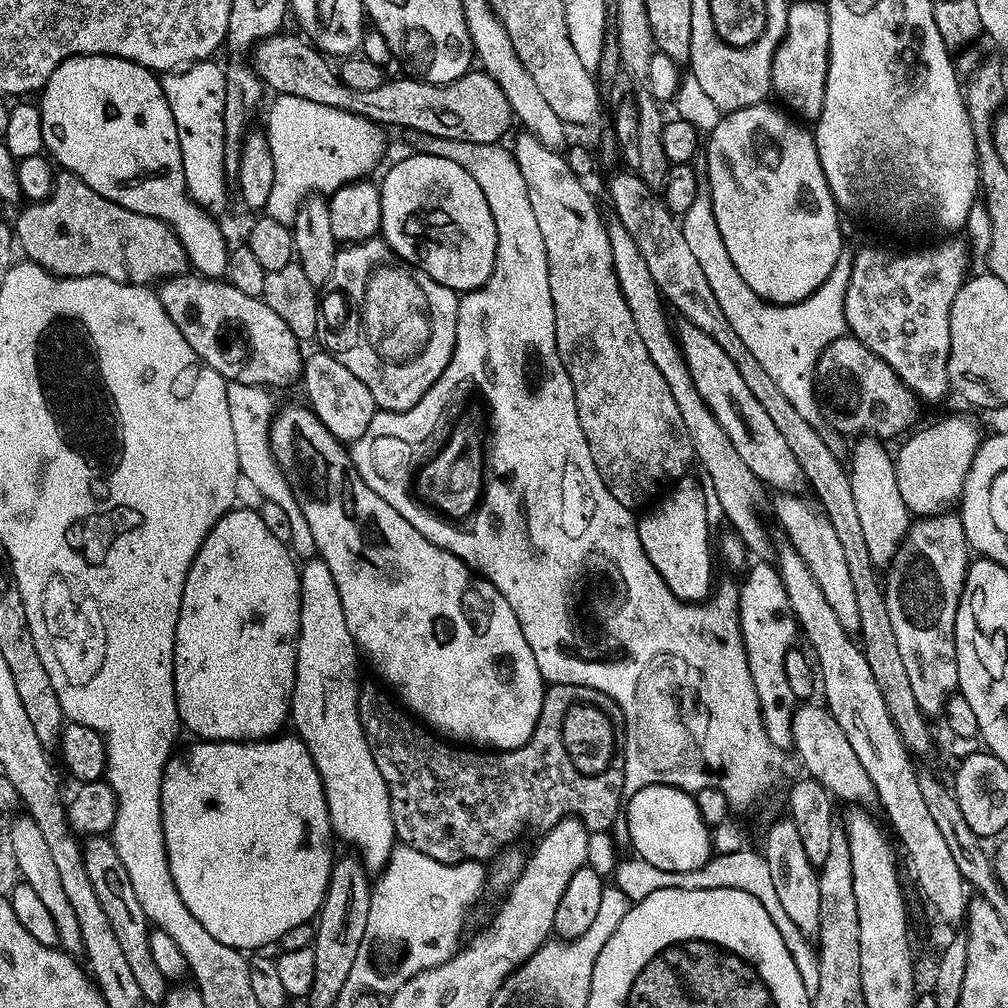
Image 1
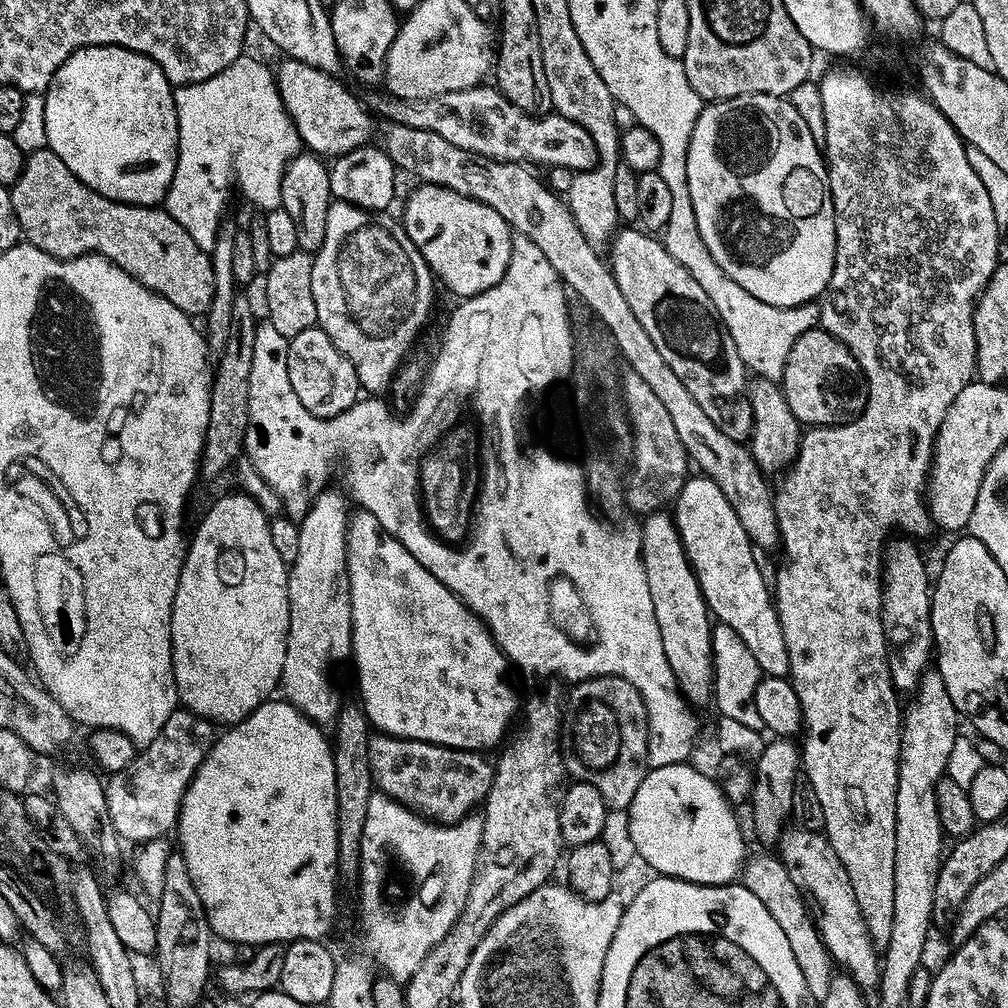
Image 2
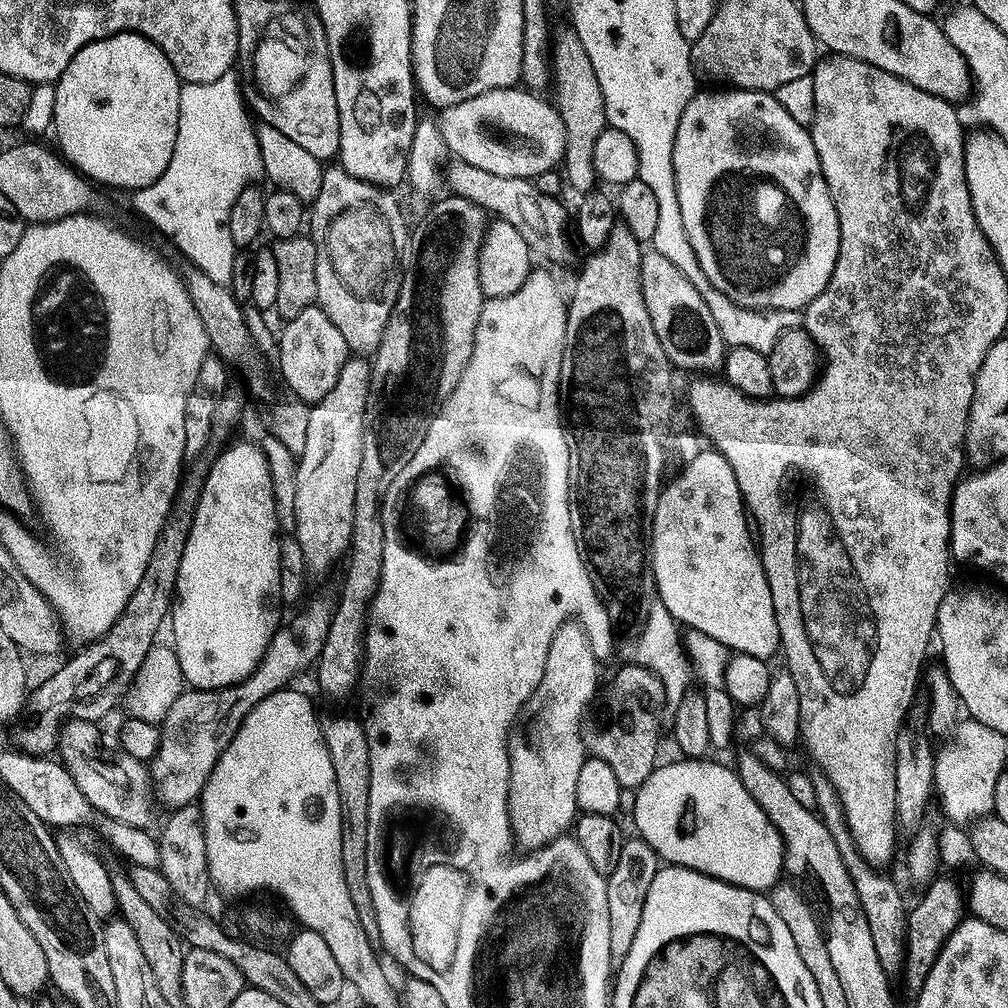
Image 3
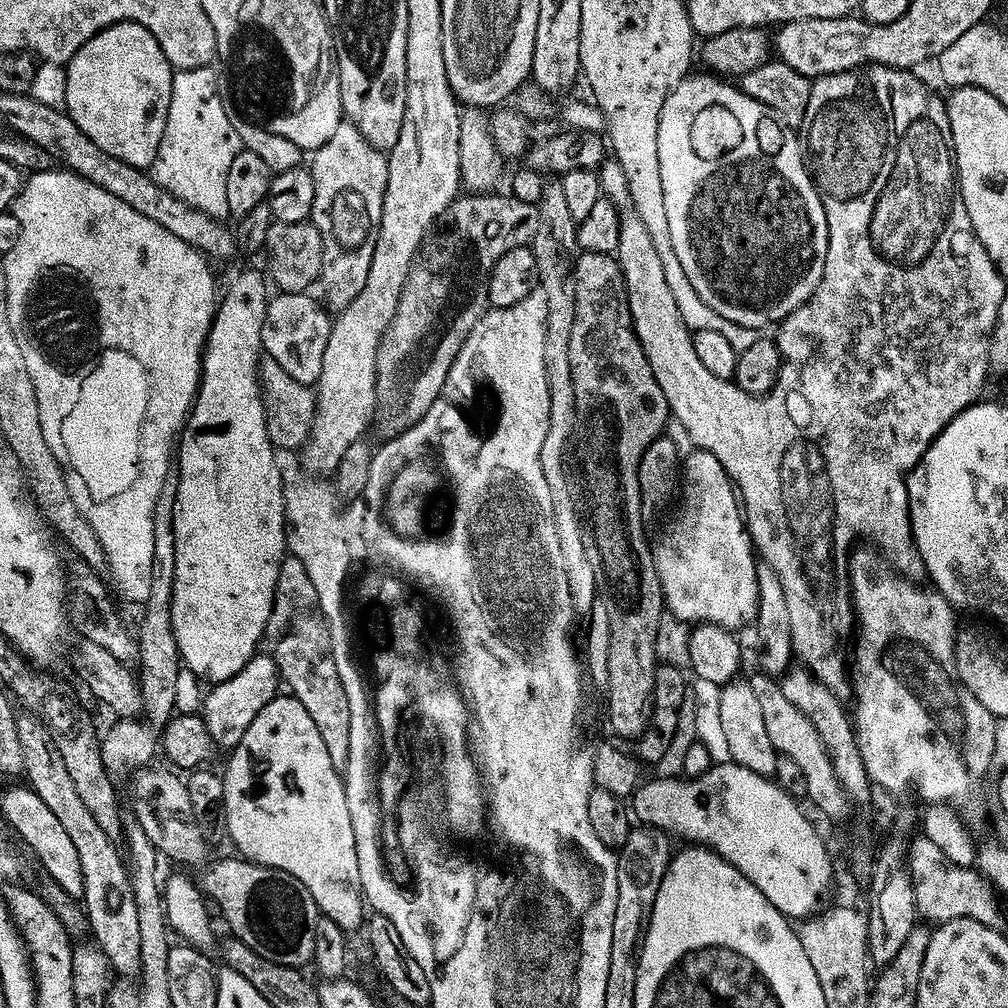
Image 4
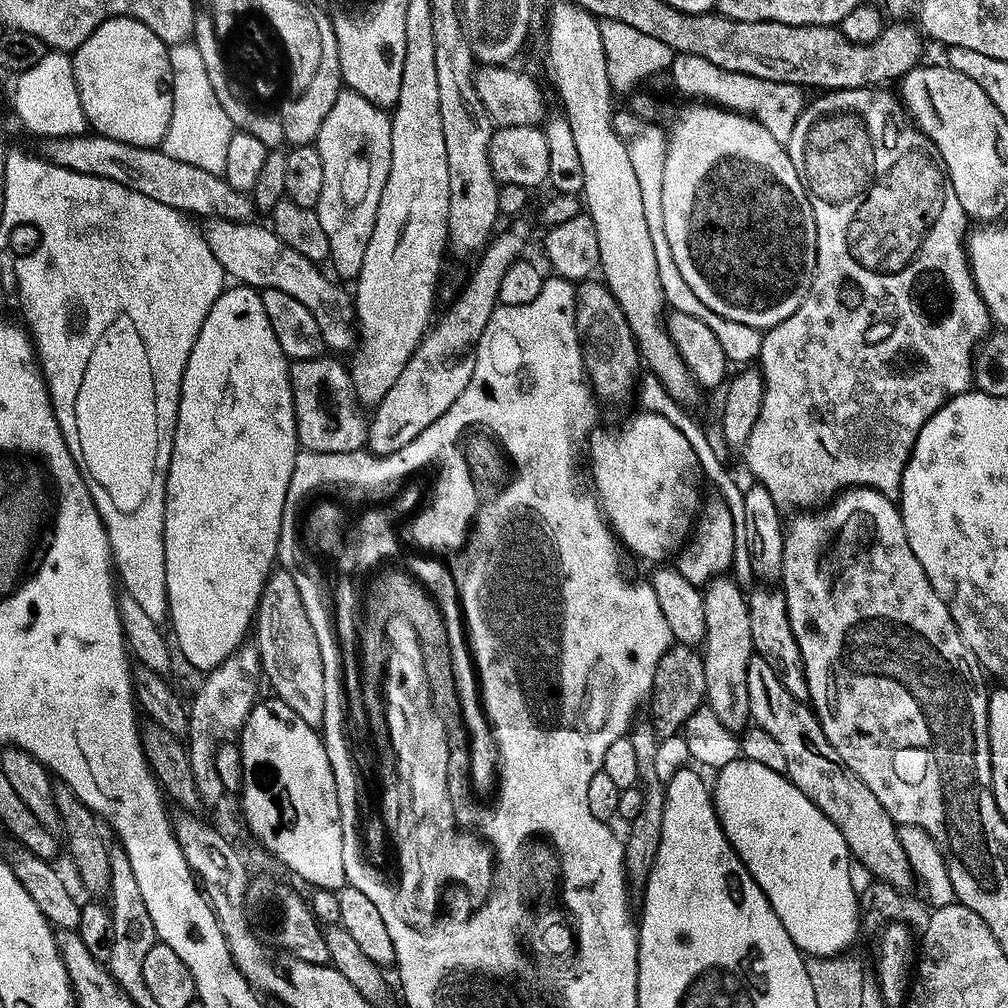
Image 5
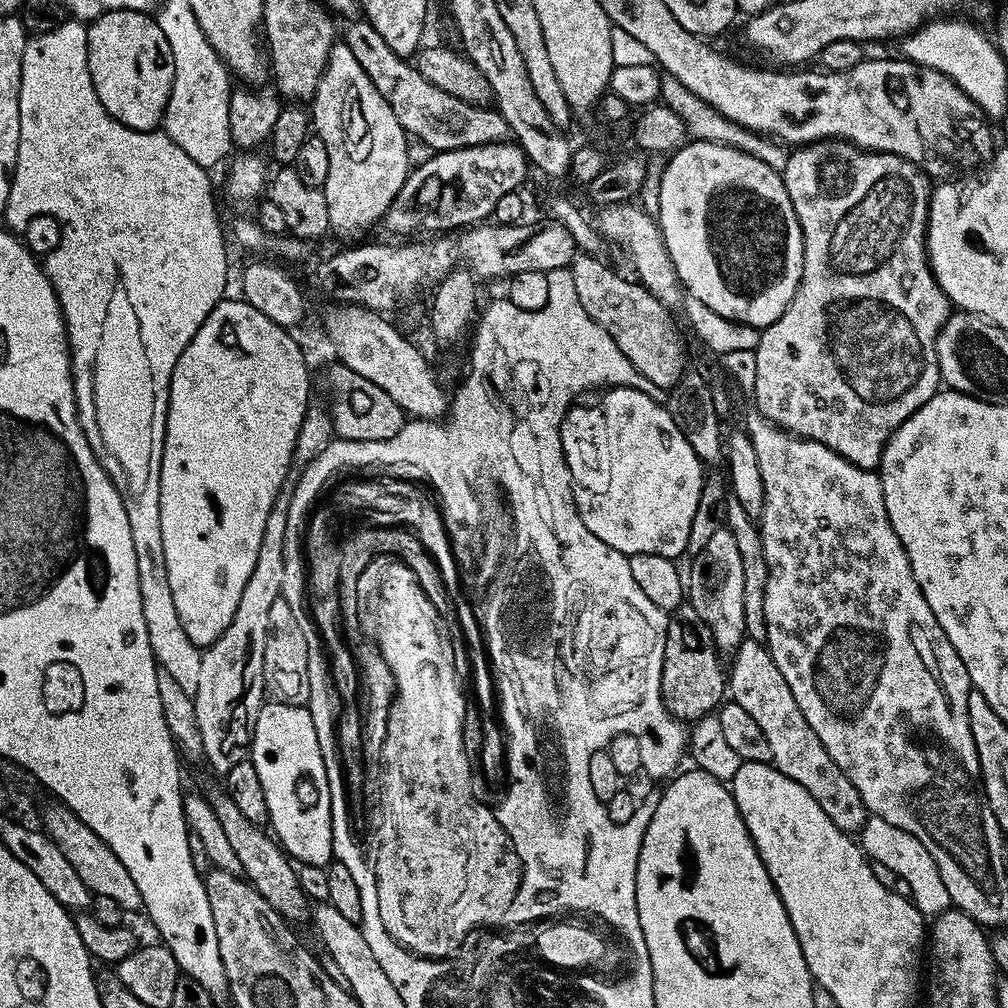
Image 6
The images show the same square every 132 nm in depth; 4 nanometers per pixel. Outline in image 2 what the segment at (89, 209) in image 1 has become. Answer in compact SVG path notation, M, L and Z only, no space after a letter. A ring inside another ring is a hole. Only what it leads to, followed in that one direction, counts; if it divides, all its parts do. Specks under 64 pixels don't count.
M47 146L25 155L24 169L10 185L10 191L23 239L38 250L59 260L93 254L104 256L193 318L203 317L214 302L214 266L210 253L202 250L163 207L123 204L98 194L98 190L79 180L74 170Z

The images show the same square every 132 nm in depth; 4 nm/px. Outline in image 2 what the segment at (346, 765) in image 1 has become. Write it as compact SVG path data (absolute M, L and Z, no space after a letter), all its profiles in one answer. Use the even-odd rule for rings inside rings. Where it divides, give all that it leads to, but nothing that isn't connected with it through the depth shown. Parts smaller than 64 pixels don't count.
M325 490L313 499L303 520L299 521L298 558L288 570L288 601L290 626L286 642L286 662L278 685L283 699L321 726L332 726L340 713L342 699L336 689L336 671L340 664L349 663L352 654L352 607L350 606L350 578L348 577L348 522L350 500L342 491Z

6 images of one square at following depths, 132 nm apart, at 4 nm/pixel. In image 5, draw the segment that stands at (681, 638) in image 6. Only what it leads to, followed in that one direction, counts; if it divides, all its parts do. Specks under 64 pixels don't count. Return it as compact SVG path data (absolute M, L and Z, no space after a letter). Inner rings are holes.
M673 643L672 647L666 649L660 656L660 660L656 663L656 673L652 679L650 723L657 737L672 736L676 731L679 733L685 727L689 717L701 711L705 703L705 690L703 655L693 645Z

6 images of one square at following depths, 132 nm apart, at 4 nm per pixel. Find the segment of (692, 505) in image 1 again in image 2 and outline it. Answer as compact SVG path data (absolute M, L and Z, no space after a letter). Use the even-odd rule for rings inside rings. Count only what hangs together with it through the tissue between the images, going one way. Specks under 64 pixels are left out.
M667 511L650 512L643 517L640 533L641 558L644 560L654 615L661 630L666 660L689 705L704 704L714 696L712 667L713 617L700 588L699 578L688 560L676 521Z

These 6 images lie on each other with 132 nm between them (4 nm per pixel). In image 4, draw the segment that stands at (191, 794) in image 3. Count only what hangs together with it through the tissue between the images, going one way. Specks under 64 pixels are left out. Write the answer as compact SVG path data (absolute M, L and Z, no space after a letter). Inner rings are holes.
M258 652L252 656L250 662L246 664L236 675L230 679L213 685L200 710L200 717L213 743L224 750L231 750L236 747L241 740L242 734L246 732L246 727L257 716L258 711L277 695L280 686L279 672L276 660L271 653Z

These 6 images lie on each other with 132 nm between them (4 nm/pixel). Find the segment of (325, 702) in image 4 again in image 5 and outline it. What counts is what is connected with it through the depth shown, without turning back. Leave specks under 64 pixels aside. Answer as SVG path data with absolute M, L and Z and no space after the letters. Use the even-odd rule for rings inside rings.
M273 567L266 586L260 595L254 621L254 643L260 651L260 666L266 677L266 684L273 688L275 695L302 722L319 729L324 723L326 682L322 674L322 650L318 650L318 637L306 618L306 606L302 606L302 594L298 594L297 583L286 569Z

